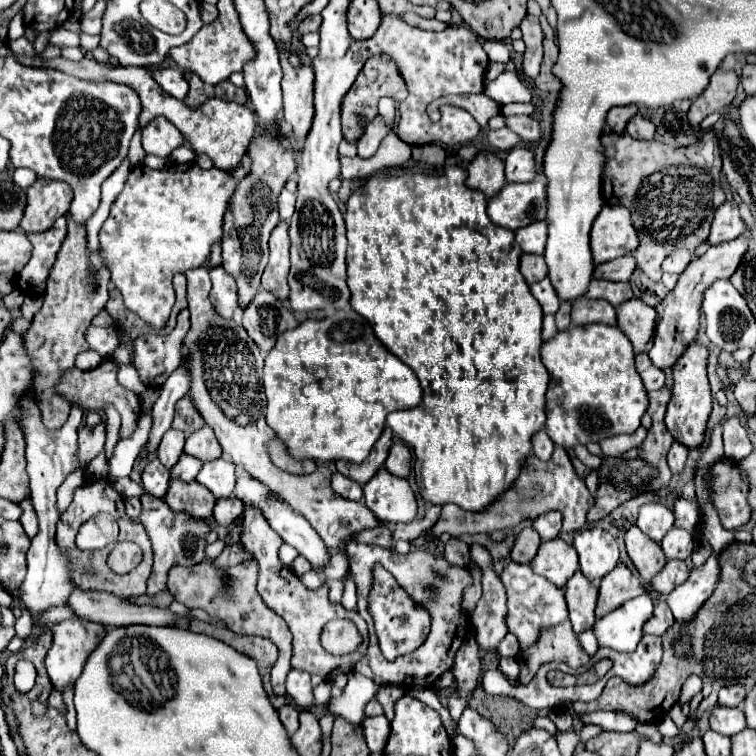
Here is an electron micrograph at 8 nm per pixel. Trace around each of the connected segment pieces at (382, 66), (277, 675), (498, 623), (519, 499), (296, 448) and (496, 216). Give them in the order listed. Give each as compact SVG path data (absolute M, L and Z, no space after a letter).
M369 58L369 62L363 66L363 70L359 72L355 84L351 86L349 94L345 96L343 102L343 138L349 142L357 142L363 132L365 132L365 124L369 124L379 112L377 112L377 104L379 98L383 96L391 96L393 100L401 102L403 98L407 98L407 90L405 90L405 82L399 76L399 70L395 66L395 62L391 58Z
M205 560L201 566L175 566L169 572L169 592L175 596L177 602L185 604L187 608L201 608L213 618L221 618L229 630L241 635L254 635L269 638L279 648L279 660L271 670L271 684L275 694L285 694L285 678L291 670L291 632L281 616L265 606L261 596L257 594L257 562L245 560L229 570L217 570L213 562Z
M471 546L471 560L483 570L483 596L471 614L471 622L477 628L477 644L483 652L495 650L507 630L507 594L491 566L489 552L483 546Z
M555 446L553 458L549 462L541 462L535 456L529 456L527 464L521 470L521 476L517 478L517 482L487 510L477 512L477 514L469 514L469 512L461 512L461 508L449 504L443 506L441 518L439 522L427 532L427 534L435 534L441 536L443 532L459 538L465 534L479 534L479 532L493 532L493 530L505 530L505 528L513 528L517 526L521 520L527 518L537 518L541 514L547 514L549 510L561 510L563 514L563 530L565 532L577 532L585 526L585 516L589 512L589 508L593 506L593 496L589 494L585 482L577 476L569 454L565 450L561 450L559 446Z
M343 308L335 316L323 320L309 318L297 328L281 334L265 358L263 388L267 394L267 424L275 436L287 446L293 458L311 458L317 462L335 462L341 458L349 462L365 460L385 428L387 414L421 404L421 386L415 372L391 354L377 340L369 322L351 308Z
M541 178L525 184L505 184L487 204L491 222L509 230L519 230L531 222L545 220L545 210L545 182Z

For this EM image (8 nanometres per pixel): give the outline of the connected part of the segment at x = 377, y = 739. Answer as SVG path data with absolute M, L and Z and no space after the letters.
M373 716L363 722L363 732L367 738L367 746L371 752L381 752L385 748L385 742L389 738L391 726L385 716Z

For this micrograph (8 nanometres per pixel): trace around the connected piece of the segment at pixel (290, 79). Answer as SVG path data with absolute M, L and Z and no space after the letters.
M287 54L281 56L281 66L285 120L293 126L293 134L299 140L305 140L313 120L313 68L307 62L303 62L299 68L293 68L287 60Z

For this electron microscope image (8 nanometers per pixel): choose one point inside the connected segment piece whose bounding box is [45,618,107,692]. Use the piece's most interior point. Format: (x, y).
(73, 640)

